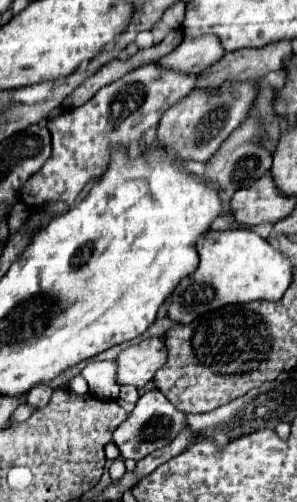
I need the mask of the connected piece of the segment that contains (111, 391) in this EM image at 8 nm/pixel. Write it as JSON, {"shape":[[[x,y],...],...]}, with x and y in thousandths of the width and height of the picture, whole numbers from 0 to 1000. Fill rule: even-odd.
{"shape":[[[387,717],[354,721],[300,721],[279,733],[279,753],[300,765],[300,781],[347,793],[347,797],[387,797],[401,789],[401,765],[387,761]],[[320,729],[367,729],[367,733],[320,733]]]}

